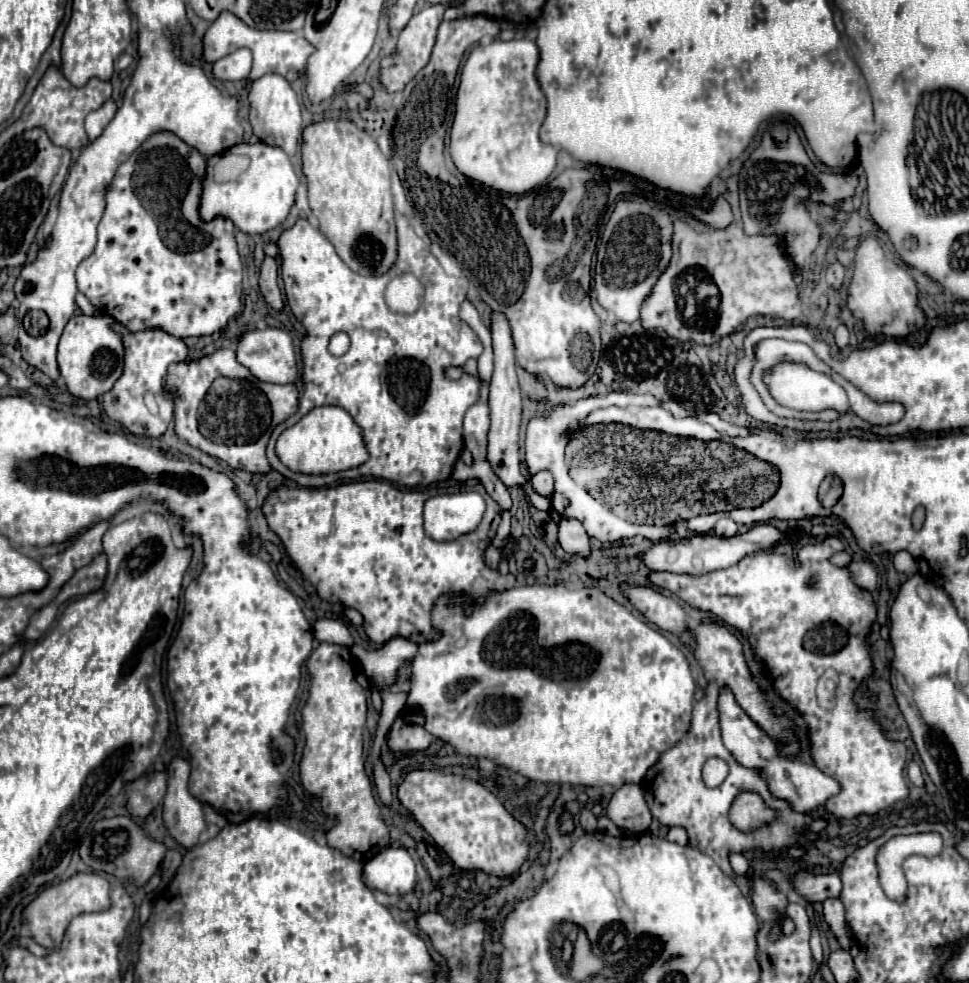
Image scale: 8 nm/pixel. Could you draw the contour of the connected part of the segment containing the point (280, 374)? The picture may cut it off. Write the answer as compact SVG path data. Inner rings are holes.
M281 329L247 331L237 343L237 361L245 365L257 379L267 383L293 383L297 377L297 359L289 333Z

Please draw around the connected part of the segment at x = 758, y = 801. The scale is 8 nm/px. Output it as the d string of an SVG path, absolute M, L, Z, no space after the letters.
M741 791L729 809L729 821L743 833L753 831L755 827L765 827L773 819L773 809L763 801L763 797L755 797L753 791Z

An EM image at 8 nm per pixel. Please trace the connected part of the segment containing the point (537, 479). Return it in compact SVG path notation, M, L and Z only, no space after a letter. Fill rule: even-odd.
M539 471L537 475L533 475L531 485L539 495L551 499L551 495L553 495L553 475L549 471Z

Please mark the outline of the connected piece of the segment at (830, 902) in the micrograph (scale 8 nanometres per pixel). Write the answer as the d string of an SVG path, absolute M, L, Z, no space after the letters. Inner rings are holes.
M825 899L823 901L823 915L825 915L825 921L829 923L833 935L837 937L839 945L843 949L847 949L853 957L859 954L859 948L856 945L852 945L850 938L847 935L847 921L845 921L845 909L843 909L843 903L841 899Z

